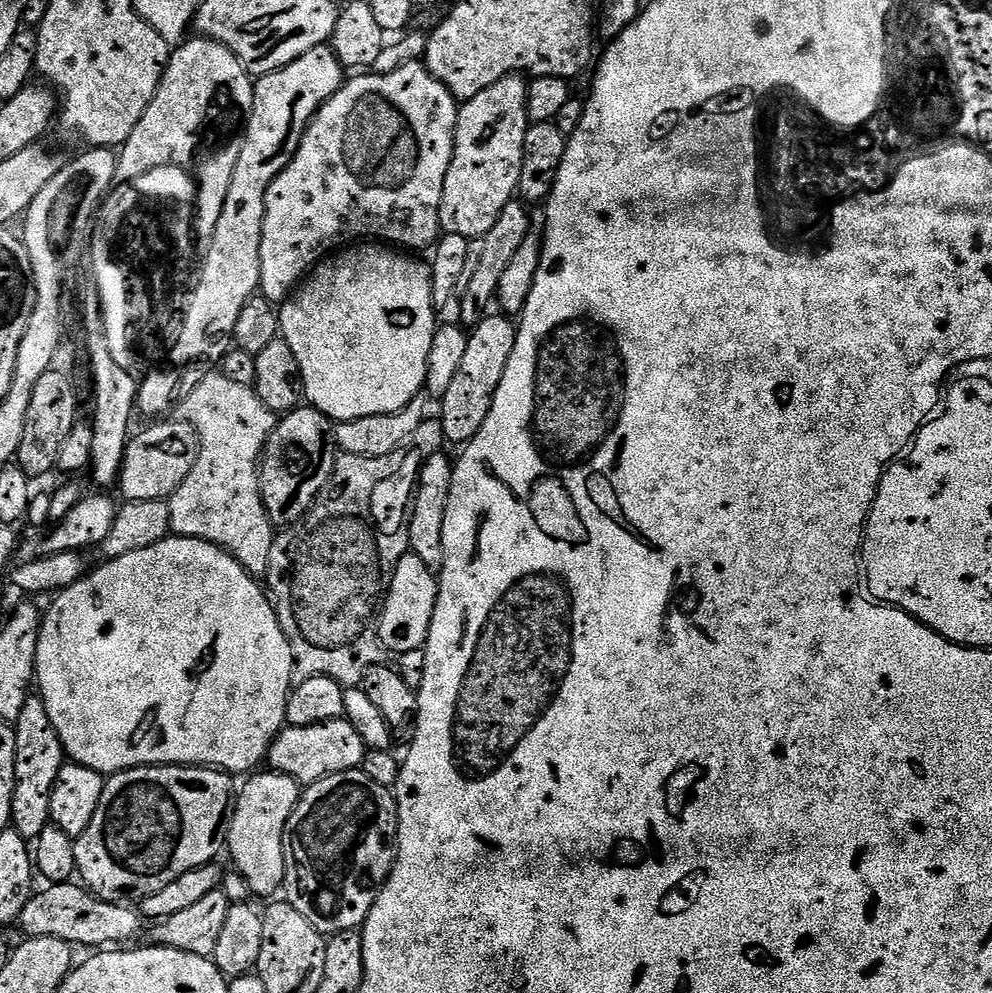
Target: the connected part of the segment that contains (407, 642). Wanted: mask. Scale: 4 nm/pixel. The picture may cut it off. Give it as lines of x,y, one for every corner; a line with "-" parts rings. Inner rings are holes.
406,554
398,562
380,610
380,645
389,653
399,654
423,648
428,642
430,622
440,593
437,573
430,571
422,558

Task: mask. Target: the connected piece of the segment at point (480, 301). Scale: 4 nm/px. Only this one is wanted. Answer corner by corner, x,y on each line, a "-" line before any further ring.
513,198
506,206
502,206
502,214
498,214
498,222
494,222
494,226
490,226
490,230
482,238
482,259
478,261
478,271
474,273
472,281
466,285
466,290
459,293
460,317
458,320
461,325
475,326
477,322
489,315
491,308
488,307
497,299
502,274
514,260
514,254
521,249
529,230
529,205
519,198

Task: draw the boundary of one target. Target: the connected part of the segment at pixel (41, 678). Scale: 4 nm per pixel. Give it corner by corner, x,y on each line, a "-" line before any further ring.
170,534
162,542
154,542
154,546
146,546
146,550
134,550
130,554
122,554
118,558
104,562
101,568
94,569
93,567
91,571
81,577
80,580
70,585
69,588
64,588
56,592
54,596
56,601
53,602
52,609
46,612
40,626
38,650
36,651
36,675
34,680
38,685
38,695
46,706
46,714
50,714
50,722
54,722
54,730
58,730
58,738
62,738
65,757
73,764
81,764
90,770
103,772
105,774
125,772
131,768
148,768
152,764
195,764
197,768
219,768
220,771
229,774
237,774
236,772
248,774
253,770
259,769
261,765
265,763
270,746
276,741
276,736
281,728
285,727
288,694
294,687
294,679
292,680
292,676
294,677
292,647
286,638
286,634
282,630
280,620
276,617
276,609
273,601
270,599
269,593
265,591
262,584
262,589
260,589
260,584
261,581
257,579
257,577
250,575
226,549
220,548
218,545
211,544
205,540
199,540
198,538
186,538
185,536

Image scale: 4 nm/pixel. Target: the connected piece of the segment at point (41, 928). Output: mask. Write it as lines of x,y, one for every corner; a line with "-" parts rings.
76,882
48,884
45,889
45,892
37,891
33,895
20,915
19,923
24,924
29,937
53,936
73,946
85,944
92,948
88,950
104,950
109,946
127,945
124,943
140,932
142,917
135,907
127,903
111,904

